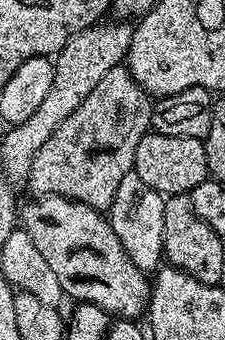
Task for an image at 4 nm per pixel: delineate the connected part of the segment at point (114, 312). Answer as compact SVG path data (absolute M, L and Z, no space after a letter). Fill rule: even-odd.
M45 195L34 200L36 203L22 204L21 227L33 237L33 245L41 252L41 257L49 261L49 269L61 281L64 296L75 298L79 303L92 303L107 312L108 316L120 320L138 320L147 310L149 302L148 272L137 269L125 253L123 242L113 233L108 216L84 203L66 199L60 195Z

